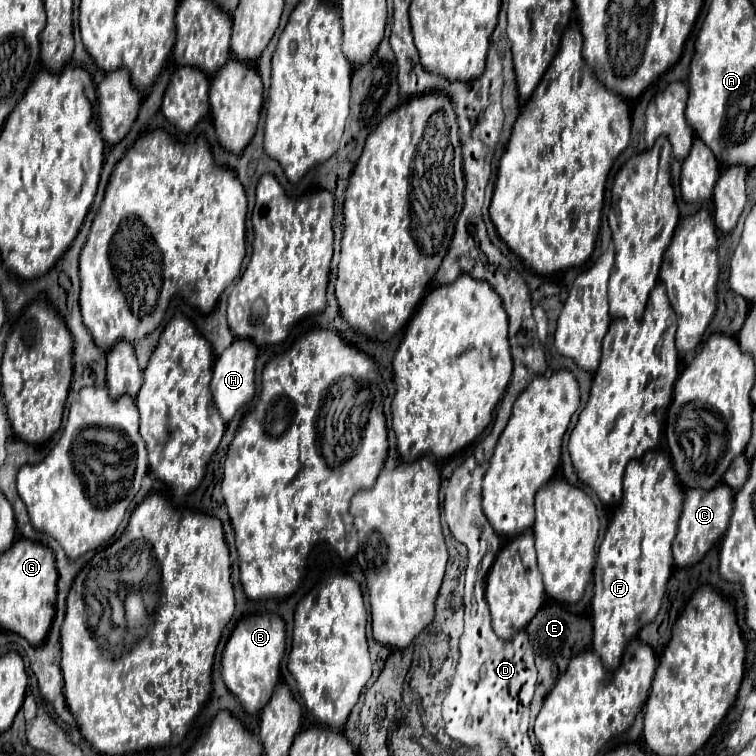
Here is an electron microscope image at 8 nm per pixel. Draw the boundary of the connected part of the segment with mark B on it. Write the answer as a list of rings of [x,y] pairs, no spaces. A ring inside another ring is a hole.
[[[247,617],[241,619],[223,651],[221,677],[227,689],[239,699],[247,713],[259,713],[279,683],[279,665],[285,653],[285,621],[273,617]]]

